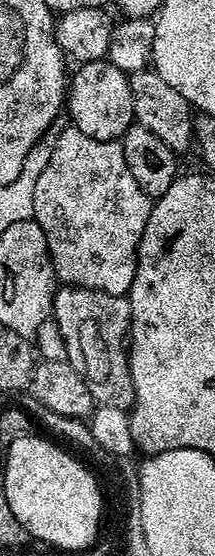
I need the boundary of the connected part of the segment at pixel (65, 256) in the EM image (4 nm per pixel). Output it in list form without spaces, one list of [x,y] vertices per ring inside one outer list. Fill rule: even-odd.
[[[66,128],[55,133],[51,158],[45,171],[41,171],[41,179],[37,179],[37,191],[33,191],[33,219],[41,231],[45,231],[55,276],[64,286],[78,285],[81,289],[96,289],[99,293],[122,298],[131,292],[141,235],[145,223],[149,223],[153,201],[141,191],[137,179],[133,179],[133,171],[129,171],[129,163],[125,163],[125,151],[119,141],[89,139],[89,135],[77,128]]]

